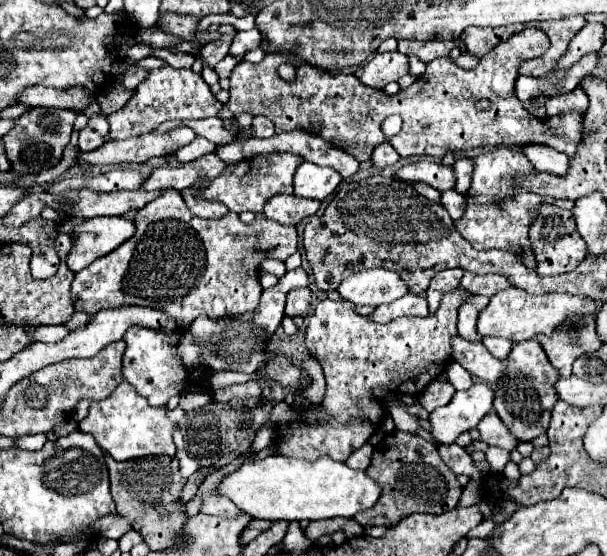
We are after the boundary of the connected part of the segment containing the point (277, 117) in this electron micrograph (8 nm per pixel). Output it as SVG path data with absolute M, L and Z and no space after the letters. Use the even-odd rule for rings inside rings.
M524 28L520 34L514 34L512 38L504 40L502 44L498 44L492 52L488 52L488 56L484 56L476 68L472 70L464 70L460 66L456 66L450 58L436 58L434 62L426 64L426 74L420 76L412 86L400 90L396 96L388 96L384 90L376 90L376 88L368 88L364 84L358 82L356 76L344 76L344 74L328 74L324 70L312 68L310 64L298 62L298 78L296 82L284 82L276 68L282 62L288 62L290 58L284 54L266 54L266 58L260 64L250 64L250 62L240 62L236 66L236 70L232 70L230 76L230 100L228 104L222 106L218 118L236 118L240 114L250 114L250 116L266 116L274 122L276 126L276 134L288 132L288 130L306 130L310 134L318 134L324 140L340 140L344 152L352 154L354 158L358 158L360 162L368 160L372 150L382 144L384 132L380 128L382 120L390 114L400 114L404 124L400 134L388 138L388 142L394 146L394 150L400 156L414 156L414 154L426 154L426 156L444 156L448 150L472 150L478 146L524 146L524 144L546 144L554 150L560 150L568 156L576 154L576 148L582 140L582 114L570 112L570 114L562 114L562 116L554 116L554 118L546 118L546 120L538 120L536 116L532 116L528 110L522 108L520 100L514 94L514 82L519 76L518 64L528 60L528 58L536 58L542 56L548 50L548 36L538 30L538 28ZM478 100L488 100L490 108L488 110L478 110L476 102Z

